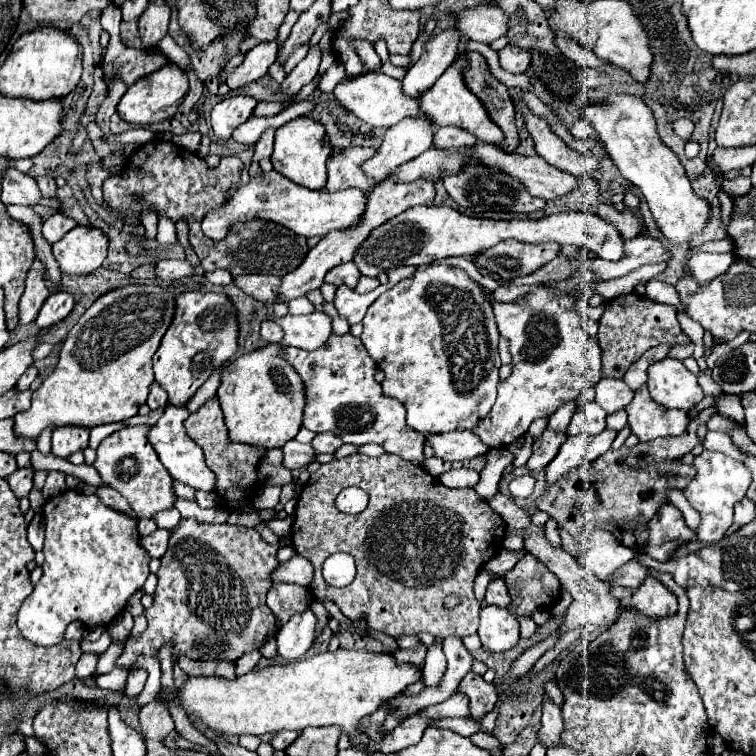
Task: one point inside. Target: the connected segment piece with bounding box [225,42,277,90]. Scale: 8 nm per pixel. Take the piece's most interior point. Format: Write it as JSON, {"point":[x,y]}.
{"point":[256,62]}

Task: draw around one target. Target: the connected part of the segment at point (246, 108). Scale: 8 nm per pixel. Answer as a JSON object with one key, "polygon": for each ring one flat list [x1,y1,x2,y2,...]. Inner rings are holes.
{"polygon":[[237,94,237,96,223,98,211,110,211,126,213,126,215,136,227,140,231,136,233,128,237,128,249,120,255,106,257,106,257,100,251,96]]}

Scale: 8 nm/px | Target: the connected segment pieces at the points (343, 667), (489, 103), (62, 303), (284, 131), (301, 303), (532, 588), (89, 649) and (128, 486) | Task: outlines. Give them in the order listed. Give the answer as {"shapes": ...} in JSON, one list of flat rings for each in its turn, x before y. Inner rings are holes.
{"shapes":[[[337,650,285,666,253,670,235,680,219,676,187,678,177,696,187,712,201,718,205,726,223,736,303,730,307,726,332,724,351,736,357,720,373,714,385,700,399,696,407,686,419,682,421,672,423,670,415,664,399,664,391,652]],[[465,52,469,58,469,68,465,70,467,88,481,100,489,118,501,128,503,140,497,144,505,152,515,152,519,146,519,136,515,128,515,106,507,92,497,78,491,76,487,60,477,52]],[[53,292,45,300,45,304,43,304,43,308,41,308,41,312,39,312,37,320,35,320,37,326,43,330,43,328,53,326,55,322,61,322,73,310,73,304,75,304,73,294,69,294,69,292]],[[309,116,295,118,287,124,283,124,275,134,275,150,271,154,273,168,293,180,299,186,305,186,309,190,323,190,327,184,327,168,325,162,331,156,331,146,325,140,325,128,317,120]],[[305,296,289,302,289,314,311,314,313,310,315,310,313,304]],[[527,554,513,570,509,570,503,580,511,596,507,610,515,618,533,616,535,610,551,606,553,600,557,604,559,600,561,584,557,576,531,554]],[[106,629,105,632,101,635,101,637,95,642,86,642,81,641,80,647,83,653,96,653,101,654,103,653,111,644,112,639,108,630]],[[129,426,129,428,113,432,97,448,97,460,93,464,95,470,101,474,103,482,107,486,115,488,117,492,121,492,121,496,127,498,127,502,131,504,131,508,135,510,135,514,139,518,151,518,159,510,169,510,169,508,173,508,173,500,175,500,173,478,165,470,165,466,159,462,157,452,153,450,151,442,147,440,147,430,149,430,147,426],[125,458,135,460,133,470,119,470,121,468,119,464]]]}

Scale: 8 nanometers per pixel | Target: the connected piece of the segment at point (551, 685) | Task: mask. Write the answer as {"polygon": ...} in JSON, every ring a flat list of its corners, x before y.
{"polygon":[[553,680,545,683,545,691,556,705,562,706,564,696]]}

